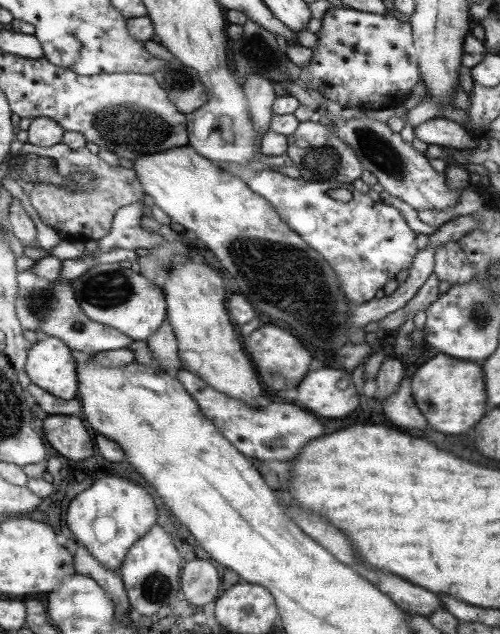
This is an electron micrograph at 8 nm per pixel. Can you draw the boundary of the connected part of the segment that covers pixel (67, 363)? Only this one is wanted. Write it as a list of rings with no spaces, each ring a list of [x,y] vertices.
[[[40,337],[27,354],[25,372],[31,382],[61,400],[79,398],[78,365],[71,351],[59,337]]]

